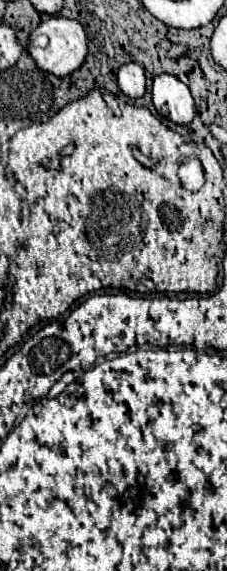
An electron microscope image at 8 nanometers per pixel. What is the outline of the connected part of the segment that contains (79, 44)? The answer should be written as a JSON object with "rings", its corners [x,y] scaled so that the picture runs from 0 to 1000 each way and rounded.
{"rings":[[[233,28],[207,39],[181,39],[137,56],[128,91],[137,91],[145,105],[163,109],[163,116],[181,123],[207,123],[207,126],[278,137],[278,133],[304,133],[366,116],[366,109],[383,102],[383,91],[392,91],[392,70],[383,70],[383,60],[374,60],[366,46],[339,35]]]}

